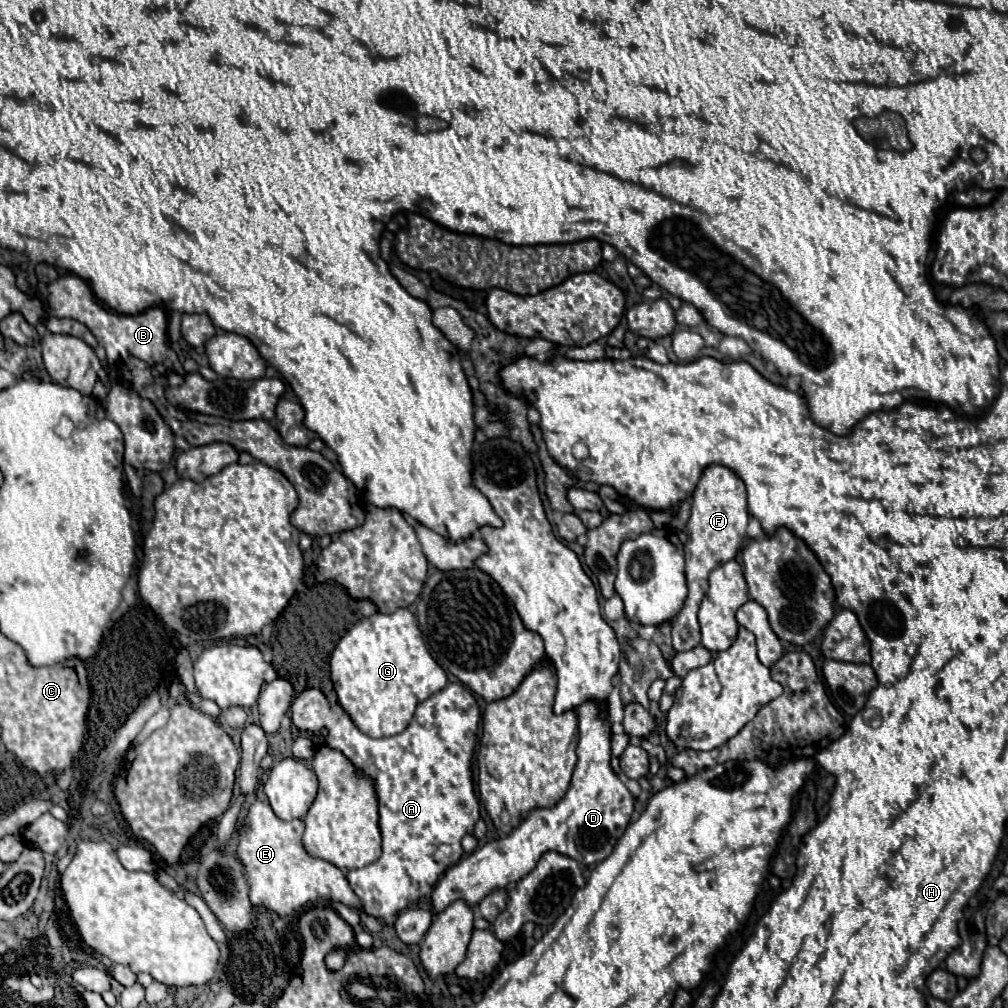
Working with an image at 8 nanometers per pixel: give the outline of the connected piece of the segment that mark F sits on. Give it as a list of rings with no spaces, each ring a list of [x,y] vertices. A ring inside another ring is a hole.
[[[707,465],[693,491],[691,515],[687,521],[689,541],[685,543],[685,577],[687,577],[689,595],[685,599],[681,613],[673,619],[675,651],[689,651],[701,643],[697,609],[709,589],[707,585],[709,573],[715,567],[719,567],[723,561],[729,561],[737,555],[745,537],[747,521],[749,521],[749,511],[747,511],[747,491],[743,479],[725,465]]]

